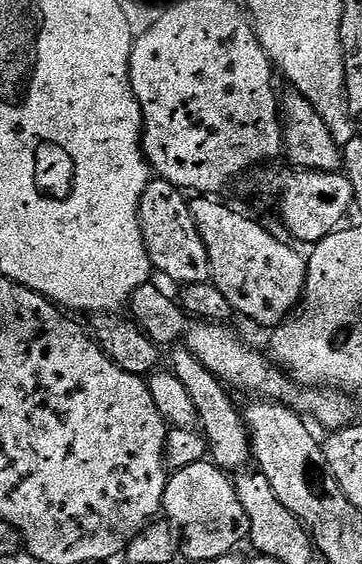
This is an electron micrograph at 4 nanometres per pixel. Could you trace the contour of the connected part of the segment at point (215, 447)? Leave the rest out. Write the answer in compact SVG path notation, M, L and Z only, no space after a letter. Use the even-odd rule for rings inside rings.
M183 344L172 347L171 366L172 373L181 384L187 388L192 403L195 404L199 429L209 441L209 454L213 465L220 466L226 472L245 468L253 457L253 440L249 427L245 424L244 413L236 406L229 396L230 391L221 380L214 376L205 365Z

